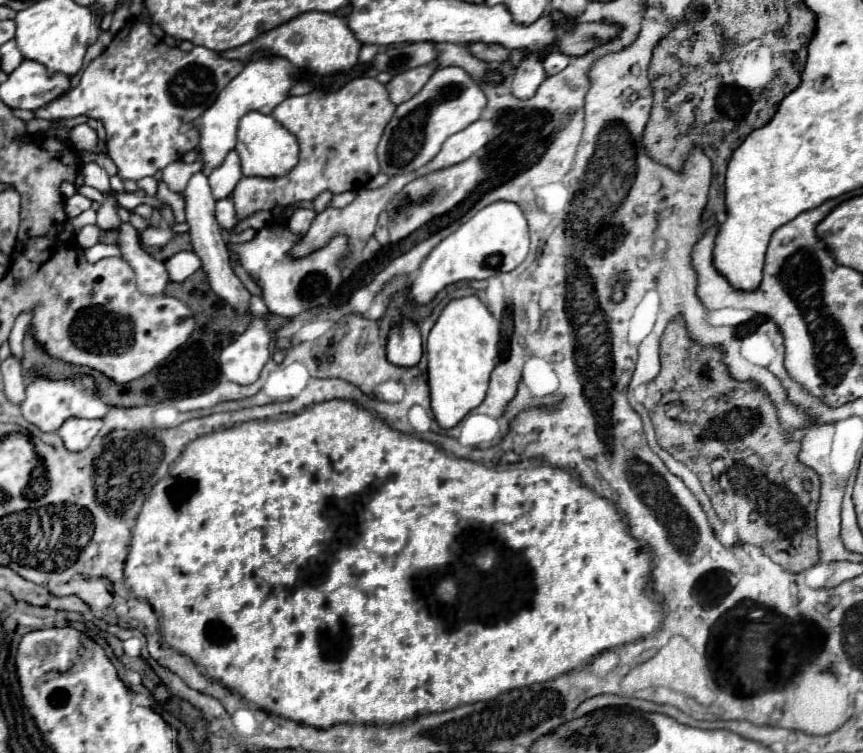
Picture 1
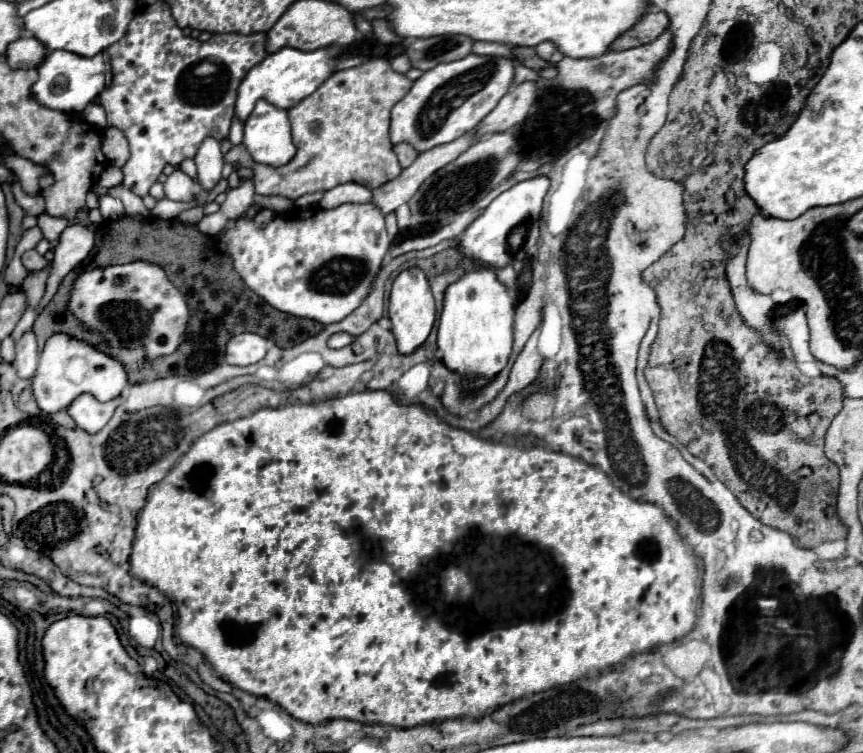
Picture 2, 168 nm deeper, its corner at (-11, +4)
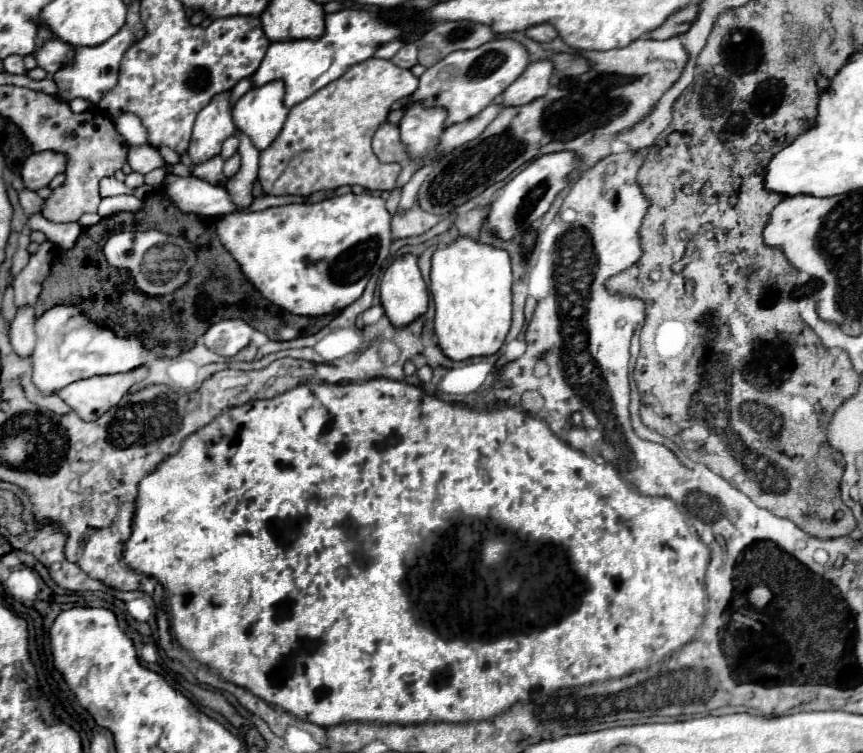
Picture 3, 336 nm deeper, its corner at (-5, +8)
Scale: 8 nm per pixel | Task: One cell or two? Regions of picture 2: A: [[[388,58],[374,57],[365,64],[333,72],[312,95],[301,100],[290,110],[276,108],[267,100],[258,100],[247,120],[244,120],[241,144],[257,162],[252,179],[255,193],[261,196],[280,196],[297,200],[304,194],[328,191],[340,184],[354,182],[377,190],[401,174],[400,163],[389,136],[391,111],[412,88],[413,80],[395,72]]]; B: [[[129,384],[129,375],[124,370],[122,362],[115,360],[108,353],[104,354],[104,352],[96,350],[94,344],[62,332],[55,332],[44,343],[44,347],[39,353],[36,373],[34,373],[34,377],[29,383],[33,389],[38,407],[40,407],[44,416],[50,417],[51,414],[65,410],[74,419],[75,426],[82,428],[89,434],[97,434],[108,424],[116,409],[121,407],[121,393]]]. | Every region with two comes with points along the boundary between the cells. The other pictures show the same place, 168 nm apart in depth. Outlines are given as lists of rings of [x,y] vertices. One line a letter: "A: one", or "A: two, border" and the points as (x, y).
A: two, border (287, 111), (295, 153), (282, 165), (256, 163)
B: two, border (120, 397), (102, 401), (91, 393), (84, 392), (80, 393), (66, 410)

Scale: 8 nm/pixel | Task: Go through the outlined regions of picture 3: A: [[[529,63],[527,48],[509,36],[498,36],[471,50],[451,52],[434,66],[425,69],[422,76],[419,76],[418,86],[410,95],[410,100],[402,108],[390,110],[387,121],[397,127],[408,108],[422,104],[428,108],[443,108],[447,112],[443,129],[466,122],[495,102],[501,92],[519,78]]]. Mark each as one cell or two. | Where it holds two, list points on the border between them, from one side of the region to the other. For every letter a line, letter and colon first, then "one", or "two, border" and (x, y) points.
A: one

